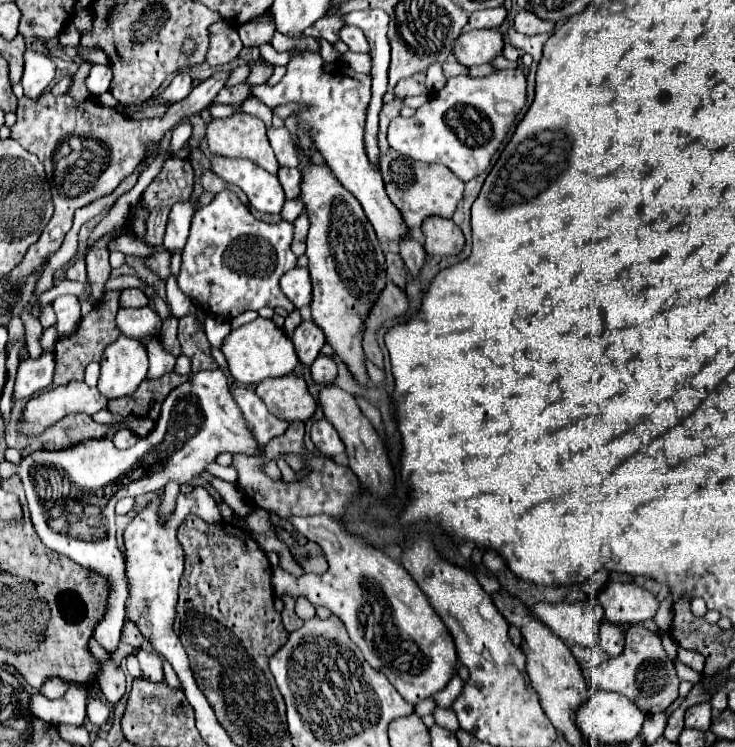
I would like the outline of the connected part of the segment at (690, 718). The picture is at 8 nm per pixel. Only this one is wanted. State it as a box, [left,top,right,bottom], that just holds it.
[686,703,712,731]

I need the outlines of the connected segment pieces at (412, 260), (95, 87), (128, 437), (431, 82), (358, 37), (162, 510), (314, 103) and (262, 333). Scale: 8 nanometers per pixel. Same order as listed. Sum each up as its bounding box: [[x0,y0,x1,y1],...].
[[400,237,426,277],[86,65,112,95],[112,431,138,449],[426,65,444,87],[340,25,370,53],[158,483,180,525],[252,51,410,245],[222,317,298,383]]

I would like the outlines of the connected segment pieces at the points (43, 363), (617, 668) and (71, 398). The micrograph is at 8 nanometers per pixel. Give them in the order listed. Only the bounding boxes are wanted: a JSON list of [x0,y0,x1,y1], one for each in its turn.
[[14,353,54,399],[592,625,680,717],[24,381,108,429]]

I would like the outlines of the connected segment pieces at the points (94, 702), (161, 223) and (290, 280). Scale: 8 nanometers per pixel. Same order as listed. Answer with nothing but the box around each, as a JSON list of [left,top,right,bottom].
[[88,699,110,725],[142,155,194,245],[280,267,312,309]]

